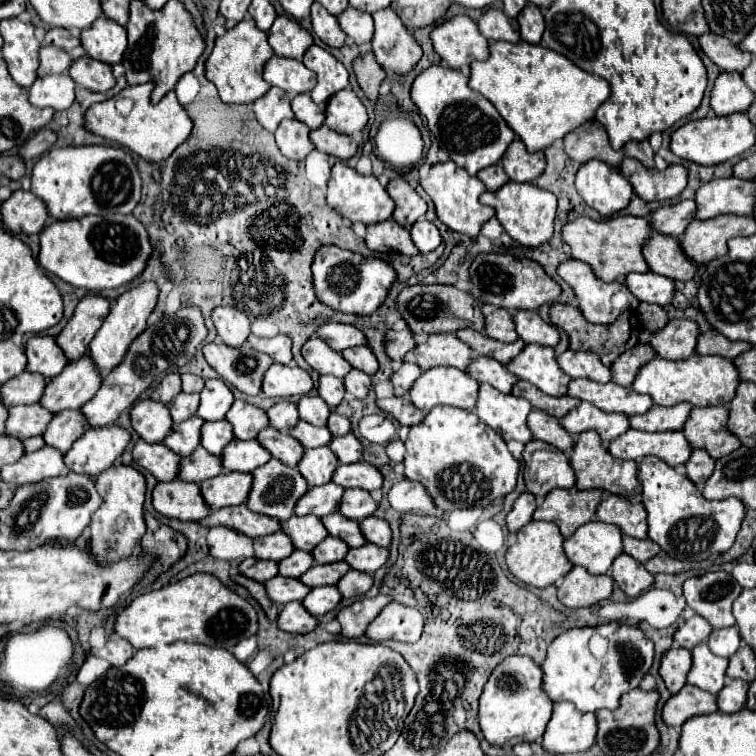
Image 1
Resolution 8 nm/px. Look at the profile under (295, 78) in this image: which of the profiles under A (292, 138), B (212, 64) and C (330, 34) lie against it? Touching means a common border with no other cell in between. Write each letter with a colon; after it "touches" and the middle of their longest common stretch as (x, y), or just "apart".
A: apart
B: touches (263, 69)
C: apart

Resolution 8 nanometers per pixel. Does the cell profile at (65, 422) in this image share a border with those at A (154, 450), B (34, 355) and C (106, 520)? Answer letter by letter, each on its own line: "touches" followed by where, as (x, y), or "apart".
A: apart
B: apart
C: apart

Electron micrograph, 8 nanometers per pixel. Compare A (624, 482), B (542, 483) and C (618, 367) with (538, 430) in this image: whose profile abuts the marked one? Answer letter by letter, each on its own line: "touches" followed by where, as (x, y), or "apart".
A: touches (573, 445)
B: touches (552, 445)
C: apart

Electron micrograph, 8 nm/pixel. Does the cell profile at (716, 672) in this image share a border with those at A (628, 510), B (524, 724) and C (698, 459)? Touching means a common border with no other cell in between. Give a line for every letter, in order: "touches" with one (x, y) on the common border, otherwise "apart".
A: apart
B: apart
C: apart

